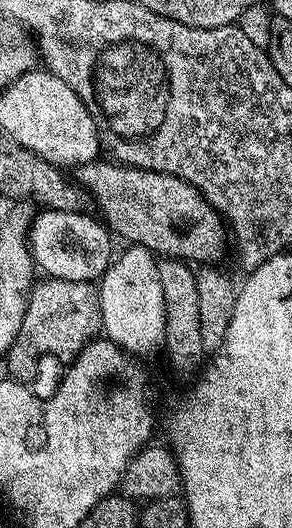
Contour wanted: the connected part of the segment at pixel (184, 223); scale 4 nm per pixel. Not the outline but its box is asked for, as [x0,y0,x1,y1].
[74,159,230,263]

